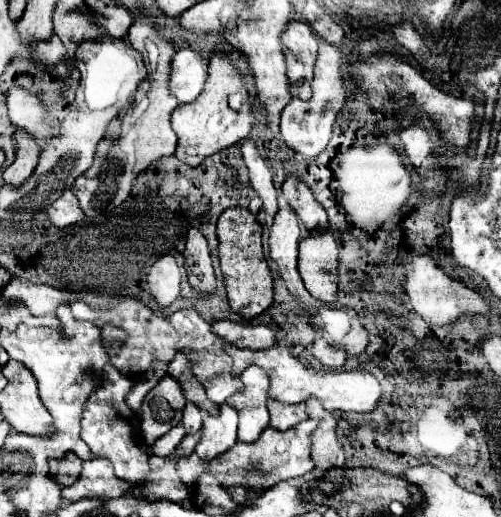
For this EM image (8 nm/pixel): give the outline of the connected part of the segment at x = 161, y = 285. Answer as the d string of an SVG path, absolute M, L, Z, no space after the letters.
M173 254L161 256L147 276L149 294L157 300L161 308L173 304L179 298L179 284L181 284L181 270Z

